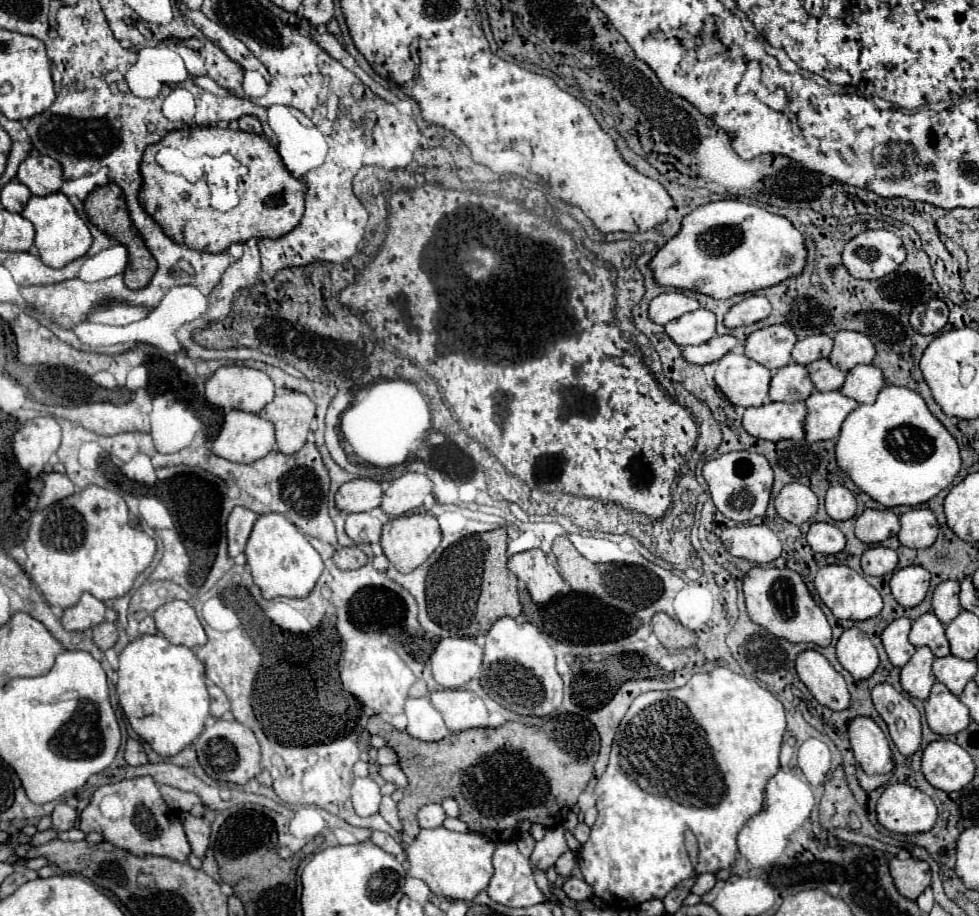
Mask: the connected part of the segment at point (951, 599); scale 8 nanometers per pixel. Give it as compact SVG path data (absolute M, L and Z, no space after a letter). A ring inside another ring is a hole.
M943 581L937 585L933 593L933 611L943 625L951 623L959 615L959 581Z

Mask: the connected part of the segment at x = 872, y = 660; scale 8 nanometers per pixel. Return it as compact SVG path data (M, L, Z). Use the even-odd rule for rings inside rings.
M845 629L837 641L837 659L855 679L869 679L877 665L877 649L871 639L859 629Z

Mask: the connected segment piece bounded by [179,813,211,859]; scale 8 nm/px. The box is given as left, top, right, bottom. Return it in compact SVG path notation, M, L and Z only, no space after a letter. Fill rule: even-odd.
M179 813L181 817L181 823L185 827L185 833L187 833L187 839L189 839L189 845L191 845L191 851L203 859L207 847L209 847L209 833L211 833L211 827L207 821L203 821L201 817L195 817L191 813Z

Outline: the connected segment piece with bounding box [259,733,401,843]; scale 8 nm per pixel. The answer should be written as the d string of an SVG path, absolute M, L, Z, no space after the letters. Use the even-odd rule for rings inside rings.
M349 733L341 739L335 739L325 745L283 745L269 741L269 737L259 739L261 743L261 765L267 769L273 777L273 791L277 797L289 805L317 805L349 825L355 827L367 827L389 833L397 843L401 841L399 833L387 823L387 821L371 821L363 819L353 811L351 805L351 783L353 783L353 757L359 759L359 747L357 747L357 735ZM317 765L317 767L315 767Z

